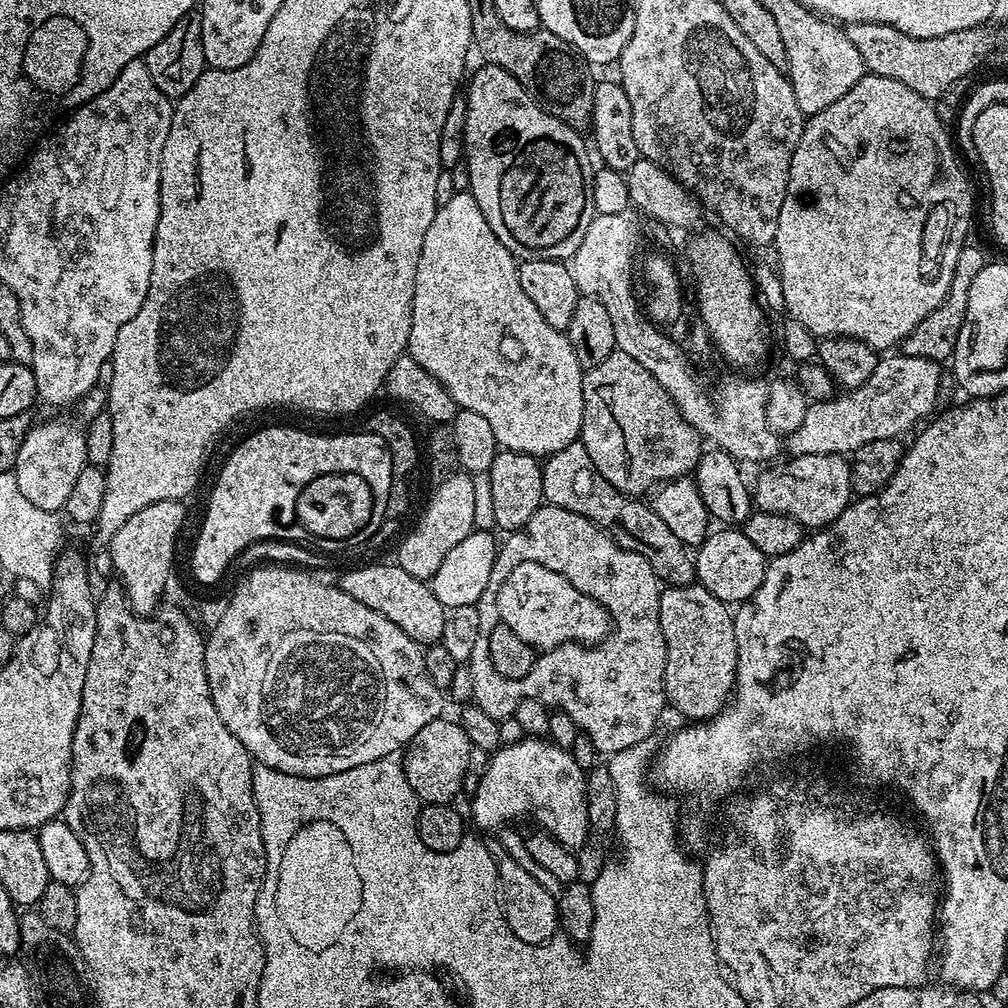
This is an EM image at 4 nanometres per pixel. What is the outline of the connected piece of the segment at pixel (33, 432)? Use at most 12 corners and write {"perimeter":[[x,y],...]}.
{"perimeter":[[68,420],[33,423],[18,450],[19,489],[59,513],[87,463]]}

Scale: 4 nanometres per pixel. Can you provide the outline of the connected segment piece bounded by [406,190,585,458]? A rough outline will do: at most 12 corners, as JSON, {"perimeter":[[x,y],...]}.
{"perimeter":[[471,191],[422,241],[407,355],[501,449],[577,443],[584,373]]}

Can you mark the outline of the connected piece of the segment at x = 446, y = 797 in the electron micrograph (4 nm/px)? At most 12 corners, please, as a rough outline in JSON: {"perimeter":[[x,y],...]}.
{"perimeter":[[455,719],[422,726],[403,749],[417,801],[451,805],[474,747]]}

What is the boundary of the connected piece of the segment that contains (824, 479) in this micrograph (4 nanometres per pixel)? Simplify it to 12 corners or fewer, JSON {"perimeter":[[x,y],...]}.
{"perimeter":[[839,452],[777,463],[755,507],[827,528],[853,495]]}

